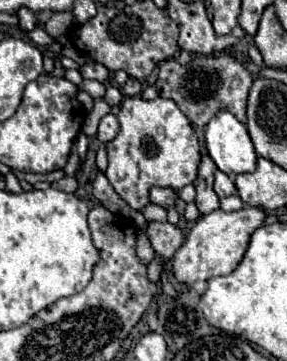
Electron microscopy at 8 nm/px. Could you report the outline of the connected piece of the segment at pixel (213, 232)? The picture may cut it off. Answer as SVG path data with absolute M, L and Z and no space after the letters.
M243 207L233 213L225 213L221 209L201 215L193 229L189 231L185 243L177 249L173 259L173 273L177 281L193 285L197 279L211 279L217 275L231 273L239 261L243 259L247 245L251 241L251 233L259 229L267 219L267 213L261 207Z

